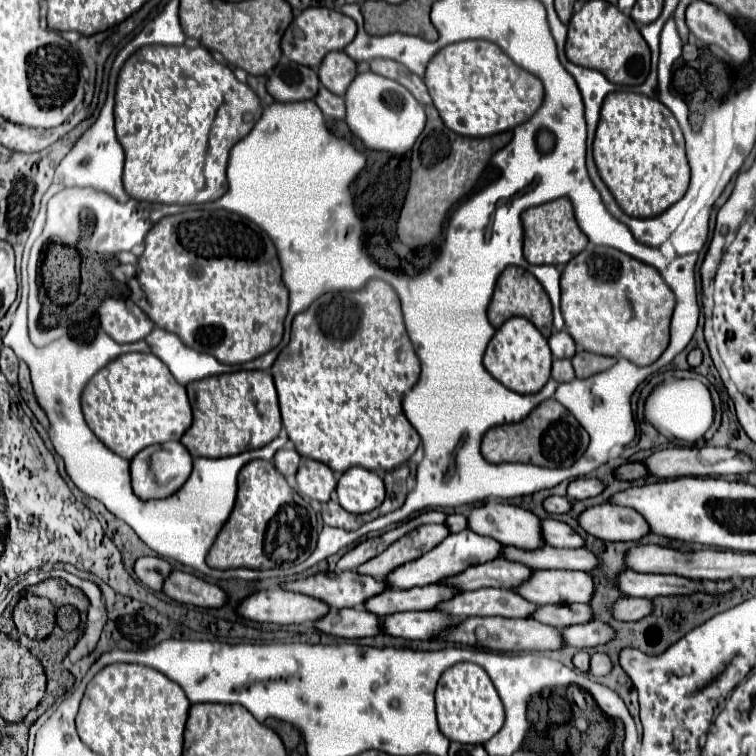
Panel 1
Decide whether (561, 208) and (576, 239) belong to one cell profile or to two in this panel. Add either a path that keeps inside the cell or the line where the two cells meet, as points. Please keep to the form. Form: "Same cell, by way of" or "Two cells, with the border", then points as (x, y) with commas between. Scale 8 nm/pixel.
Same cell, by way of (565, 224)

